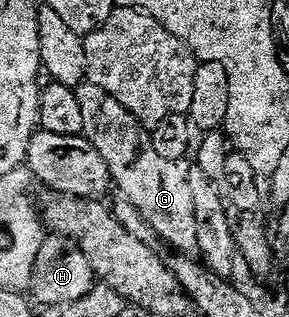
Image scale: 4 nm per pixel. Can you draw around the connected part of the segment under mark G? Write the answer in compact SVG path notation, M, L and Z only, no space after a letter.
M87 82L76 91L84 117L82 136L107 163L113 187L122 191L121 199L144 214L144 222L156 230L159 241L167 244L170 250L178 254L197 253L196 210L192 203L192 190L188 187L187 169L181 163L168 161L159 155L146 125L124 110L108 90L100 90L100 86Z

